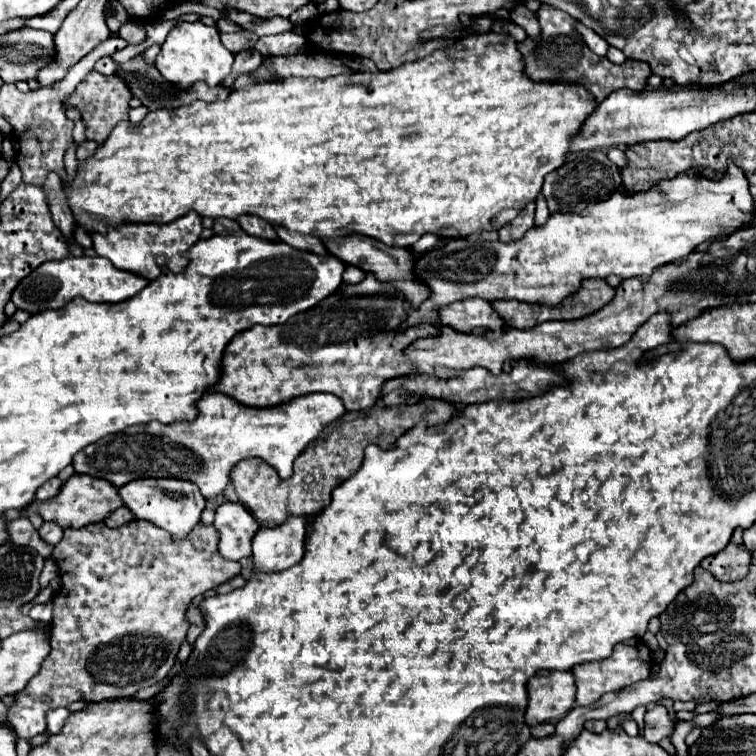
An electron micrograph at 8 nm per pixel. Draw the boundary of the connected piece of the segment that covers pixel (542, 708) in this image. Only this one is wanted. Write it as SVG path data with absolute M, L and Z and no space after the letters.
M551 671L547 677L543 675L531 677L531 681L527 681L527 697L529 703L527 703L525 725L533 727L539 723L557 723L575 705L575 681L571 671Z

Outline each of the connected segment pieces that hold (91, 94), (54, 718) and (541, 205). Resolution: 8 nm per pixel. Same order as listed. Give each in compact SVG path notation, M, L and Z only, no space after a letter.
M91 71L91 73L77 85L75 97L79 98L69 98L65 101L65 108L75 107L79 110L81 119L83 123L85 123L85 129L87 129L87 133L85 133L85 139L87 139L87 141L95 141L97 145L101 145L103 141L107 141L111 129L113 129L119 121L127 121L127 119L129 119L131 91L127 89L125 81L121 81L117 75L105 77L105 75L97 73L97 71Z
M57 707L57 709L51 709L51 713L47 713L47 731L51 735L59 733L61 727L65 725L65 719L69 717L69 711L65 707Z
M539 193L535 205L537 205L537 211L535 211L535 225L545 225L545 223L547 223L547 217L549 217L549 211L547 211L547 203L545 203L543 193Z

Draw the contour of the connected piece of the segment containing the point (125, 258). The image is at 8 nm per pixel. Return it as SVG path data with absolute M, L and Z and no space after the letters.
M187 213L183 217L179 217L179 221L171 221L167 225L119 225L119 229L109 229L105 235L101 233L91 233L93 239L93 247L97 251L97 255L109 259L115 267L123 269L123 271L131 271L137 275L147 277L149 281L153 281L155 277L161 275L161 267L157 265L157 257L167 257L167 267L173 273L179 273L179 269L183 269L183 265L187 265L187 251L191 245L195 245L199 241L199 235L203 231L201 225L201 217L199 213Z

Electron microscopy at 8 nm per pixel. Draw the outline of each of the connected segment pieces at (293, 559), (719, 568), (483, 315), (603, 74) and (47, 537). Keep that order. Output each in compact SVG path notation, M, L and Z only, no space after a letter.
M291 517L283 525L263 527L253 537L255 571L271 573L297 565L305 553L307 517Z
M735 529L729 545L723 551L701 561L701 567L705 571L709 571L715 579L719 579L719 581L739 581L747 575L747 571L749 571L747 565L751 565L751 553L747 555L741 533L743 533L741 529Z
M465 299L465 301L457 301L451 303L447 307L437 309L439 313L439 321L445 327L451 327L455 331L465 329L463 333L469 333L477 327L487 327L489 333L487 337L501 337L503 335L503 319L495 313L495 309L491 307L489 301L483 299Z
M549 5L539 9L539 23L543 27L541 37L525 39L519 43L519 51L525 57L525 71L533 81L573 81L585 85L597 101L603 101L617 89L633 89L643 91L647 79L651 77L651 69L647 63L641 61L627 61L625 65L613 65L607 57L595 55L591 49L585 49L583 41L577 33L567 37L567 15L563 11L555 11Z
M43 523L41 525L41 529L39 529L39 535L41 535L41 539L45 541L45 543L49 543L49 545L57 545L59 541L61 541L61 537L63 537L63 529L59 527L59 525L55 525L55 523Z

